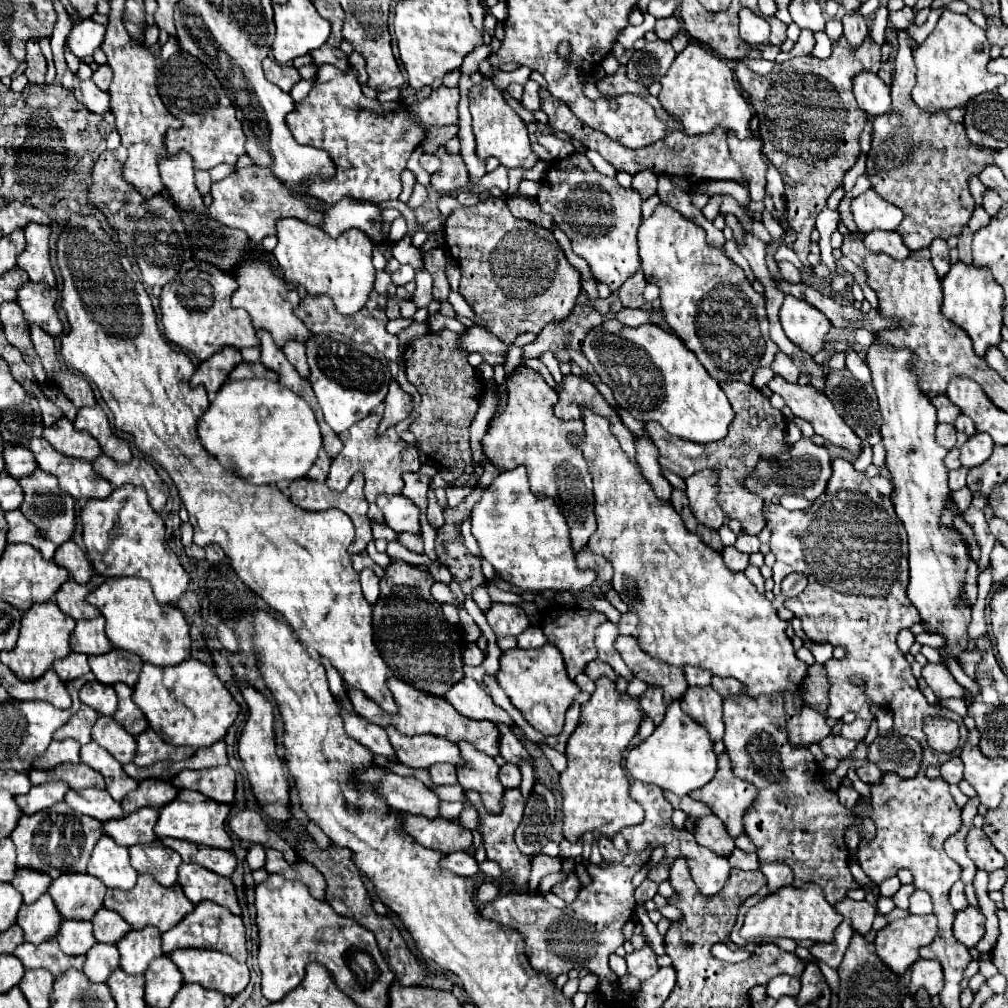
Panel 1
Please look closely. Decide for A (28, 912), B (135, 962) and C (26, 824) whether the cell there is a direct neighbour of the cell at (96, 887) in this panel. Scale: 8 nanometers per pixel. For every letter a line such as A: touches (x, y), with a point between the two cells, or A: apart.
A: touches (55, 905)
B: apart
C: touches (69, 873)

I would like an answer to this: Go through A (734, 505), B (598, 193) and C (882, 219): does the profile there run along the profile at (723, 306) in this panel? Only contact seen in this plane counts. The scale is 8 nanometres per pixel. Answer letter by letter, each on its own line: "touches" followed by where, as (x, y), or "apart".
A: touches (736, 380)
B: touches (637, 245)
C: apart

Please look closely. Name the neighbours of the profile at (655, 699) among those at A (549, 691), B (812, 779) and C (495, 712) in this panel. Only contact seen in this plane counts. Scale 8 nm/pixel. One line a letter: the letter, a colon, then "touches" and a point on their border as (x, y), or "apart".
A: apart
B: apart
C: apart

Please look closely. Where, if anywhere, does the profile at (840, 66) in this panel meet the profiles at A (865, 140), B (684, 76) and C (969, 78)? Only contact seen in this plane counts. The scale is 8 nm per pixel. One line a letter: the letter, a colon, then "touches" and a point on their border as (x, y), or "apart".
A: touches (859, 136)
B: touches (743, 92)
C: apart

